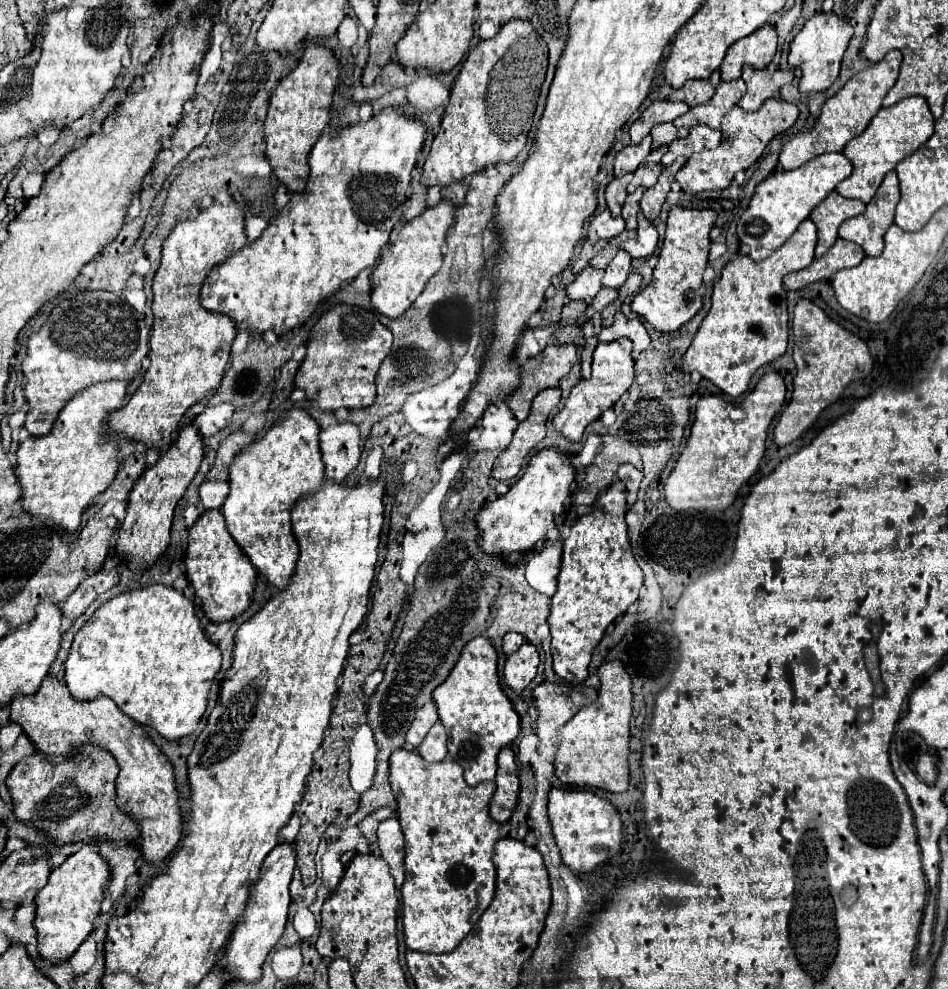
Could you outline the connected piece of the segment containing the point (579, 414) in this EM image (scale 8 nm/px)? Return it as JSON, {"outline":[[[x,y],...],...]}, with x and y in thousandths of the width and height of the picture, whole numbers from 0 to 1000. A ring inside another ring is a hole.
{"outline":[[[650,343],[646,347],[631,347],[624,365],[624,381],[614,383],[597,403],[589,420],[584,420],[584,434],[595,440],[599,446],[612,446],[620,428],[629,426],[639,414],[643,414],[667,389],[669,385],[669,365],[667,365],[667,347],[665,343]]]}

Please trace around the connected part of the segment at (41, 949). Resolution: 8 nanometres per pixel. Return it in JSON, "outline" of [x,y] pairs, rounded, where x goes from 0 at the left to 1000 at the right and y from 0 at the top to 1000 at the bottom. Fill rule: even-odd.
{"outline":[[[89,854],[82,862],[74,865],[63,877],[55,879],[51,893],[40,901],[38,915],[38,947],[40,947],[40,964],[44,970],[53,974],[72,972],[78,962],[89,953],[89,949],[99,939],[99,929],[105,923],[108,913],[108,895],[116,887],[116,877],[112,877],[110,869],[99,860],[101,854]]]}

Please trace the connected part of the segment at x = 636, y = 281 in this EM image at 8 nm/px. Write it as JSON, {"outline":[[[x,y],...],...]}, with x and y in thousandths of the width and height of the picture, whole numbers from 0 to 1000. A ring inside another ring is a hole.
{"outline":[[[665,276],[662,278],[662,282],[660,282],[660,286],[652,292],[652,302],[660,302],[662,298],[669,298],[669,296],[673,296],[673,292],[675,292],[675,286],[677,286],[677,280],[673,278],[673,276]]]}

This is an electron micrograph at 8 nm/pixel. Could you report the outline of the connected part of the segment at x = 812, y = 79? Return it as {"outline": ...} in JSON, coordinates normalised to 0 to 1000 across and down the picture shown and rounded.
{"outline":[[[861,13],[850,21],[846,31],[835,39],[833,54],[831,54],[831,64],[835,68],[846,70],[846,80],[844,80],[846,94],[871,92],[882,82],[886,72],[886,62],[897,39],[899,39],[897,23],[884,17],[882,13]]]}

